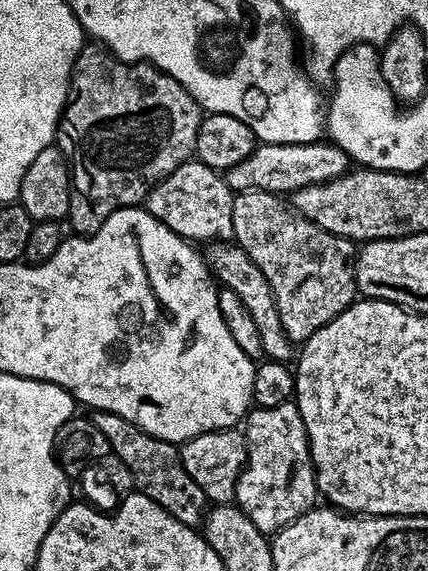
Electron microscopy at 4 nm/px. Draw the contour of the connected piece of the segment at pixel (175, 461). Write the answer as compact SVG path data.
M98 411L92 416L92 421L99 429L99 433L107 437L110 452L117 455L119 461L127 465L127 469L131 469L134 488L140 494L151 497L155 505L167 509L167 513L171 513L171 517L175 517L183 525L194 529L202 526L207 500L203 489L199 489L199 485L191 481L187 469L183 469L178 444L163 441L115 413Z

